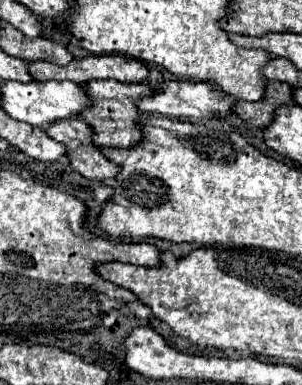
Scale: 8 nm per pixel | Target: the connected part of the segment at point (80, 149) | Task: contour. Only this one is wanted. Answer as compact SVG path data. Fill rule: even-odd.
M63 119L63 123L51 123L51 127L47 127L45 131L47 135L51 135L51 139L67 147L69 165L73 167L73 171L97 181L115 179L119 167L105 159L93 145L93 131L87 123L83 123L81 119Z

